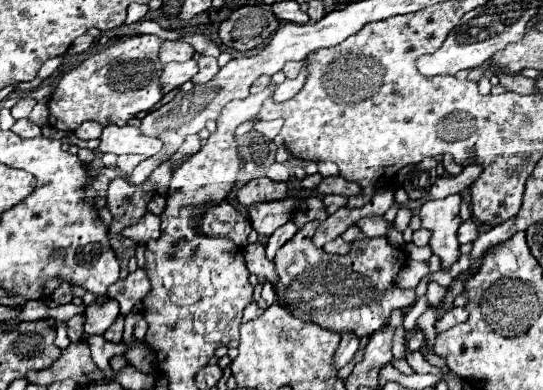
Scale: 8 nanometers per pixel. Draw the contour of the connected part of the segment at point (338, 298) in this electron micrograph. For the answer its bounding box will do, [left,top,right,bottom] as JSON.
[276,224,416,338]

